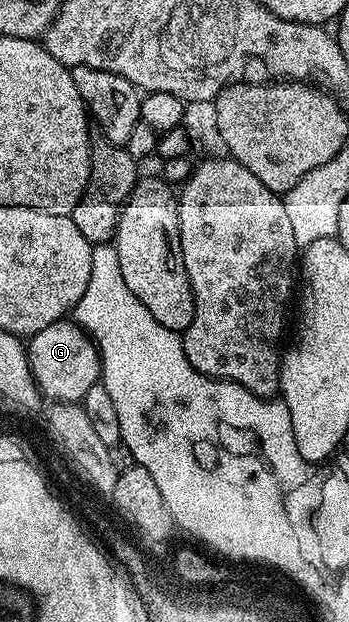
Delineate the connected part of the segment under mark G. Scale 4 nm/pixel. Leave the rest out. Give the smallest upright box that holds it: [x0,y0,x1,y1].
[26,319,101,403]

